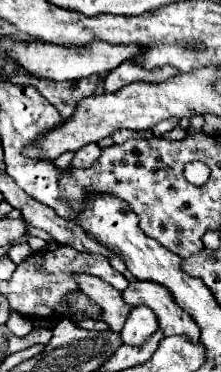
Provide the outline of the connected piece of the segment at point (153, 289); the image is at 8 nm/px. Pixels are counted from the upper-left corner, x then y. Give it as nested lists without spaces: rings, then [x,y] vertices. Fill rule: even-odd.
[[[132,281],[122,293],[124,301],[130,305],[146,305],[158,317],[158,327],[164,335],[188,335],[192,341],[198,341],[200,329],[192,317],[176,305],[172,293],[154,281]]]

